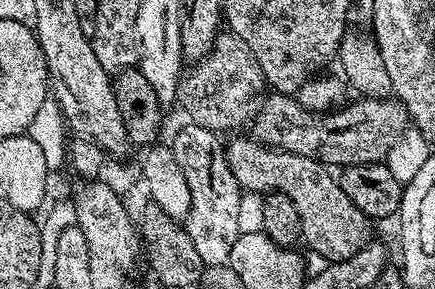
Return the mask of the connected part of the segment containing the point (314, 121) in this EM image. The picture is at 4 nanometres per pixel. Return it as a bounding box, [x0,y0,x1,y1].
[250,92,409,167]

